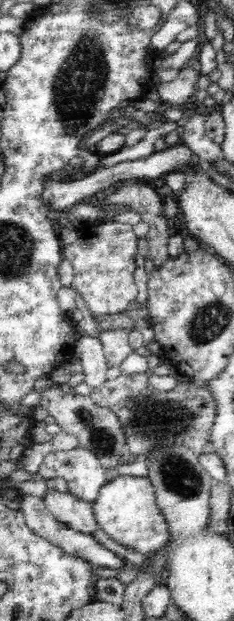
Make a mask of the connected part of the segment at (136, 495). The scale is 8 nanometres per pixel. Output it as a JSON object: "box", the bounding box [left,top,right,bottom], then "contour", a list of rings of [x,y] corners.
{"box":[92,475,168,556],"contour":[[[119,475],[100,489],[92,506],[101,531],[120,544],[146,556],[156,554],[165,546],[168,538],[167,522],[157,505],[155,489],[147,477]]]}

